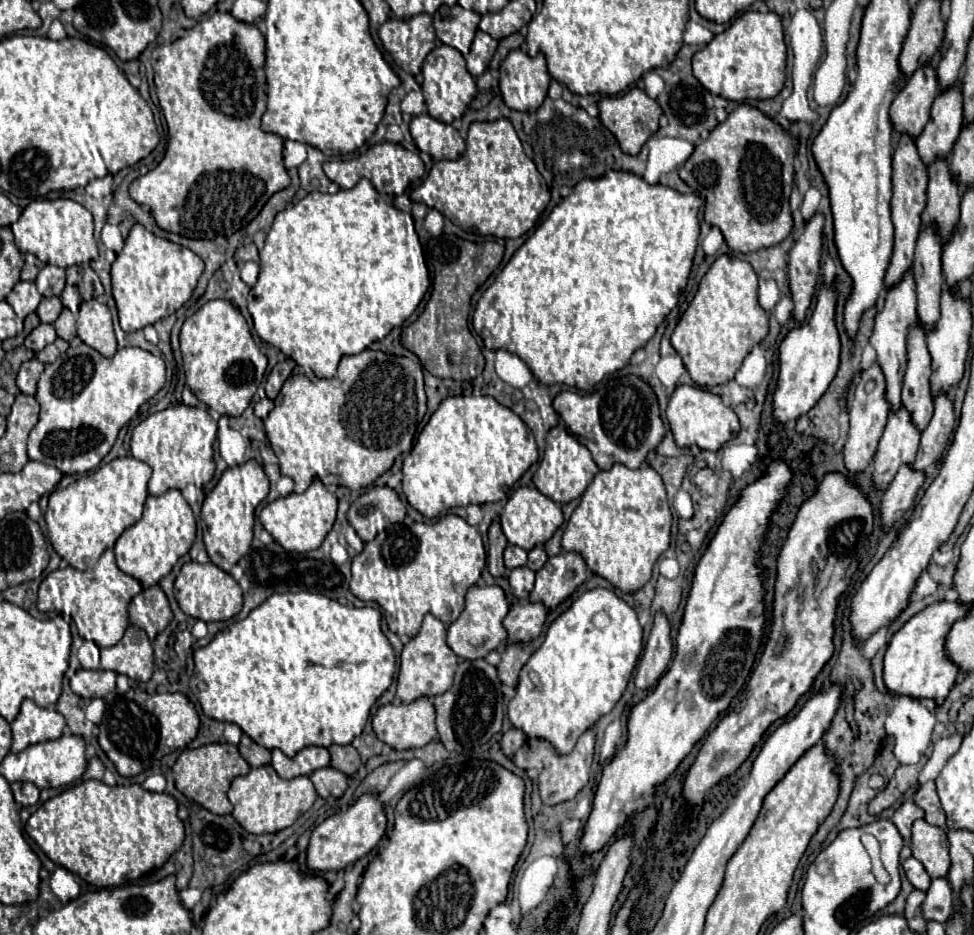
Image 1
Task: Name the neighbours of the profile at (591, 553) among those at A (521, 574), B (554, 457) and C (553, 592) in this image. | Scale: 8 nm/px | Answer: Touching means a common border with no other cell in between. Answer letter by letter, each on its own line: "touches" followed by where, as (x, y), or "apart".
A: apart
B: touches (590, 482)
C: touches (580, 557)

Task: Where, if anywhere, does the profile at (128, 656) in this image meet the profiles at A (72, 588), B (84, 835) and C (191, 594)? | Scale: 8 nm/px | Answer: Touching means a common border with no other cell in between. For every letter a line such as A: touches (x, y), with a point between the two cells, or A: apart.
A: touches (117, 641)
B: apart
C: apart

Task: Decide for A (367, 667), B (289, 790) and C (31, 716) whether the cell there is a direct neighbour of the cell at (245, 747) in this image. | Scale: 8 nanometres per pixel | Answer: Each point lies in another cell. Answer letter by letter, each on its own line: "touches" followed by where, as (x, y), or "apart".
A: touches (256, 742)
B: touches (260, 766)
C: apart

